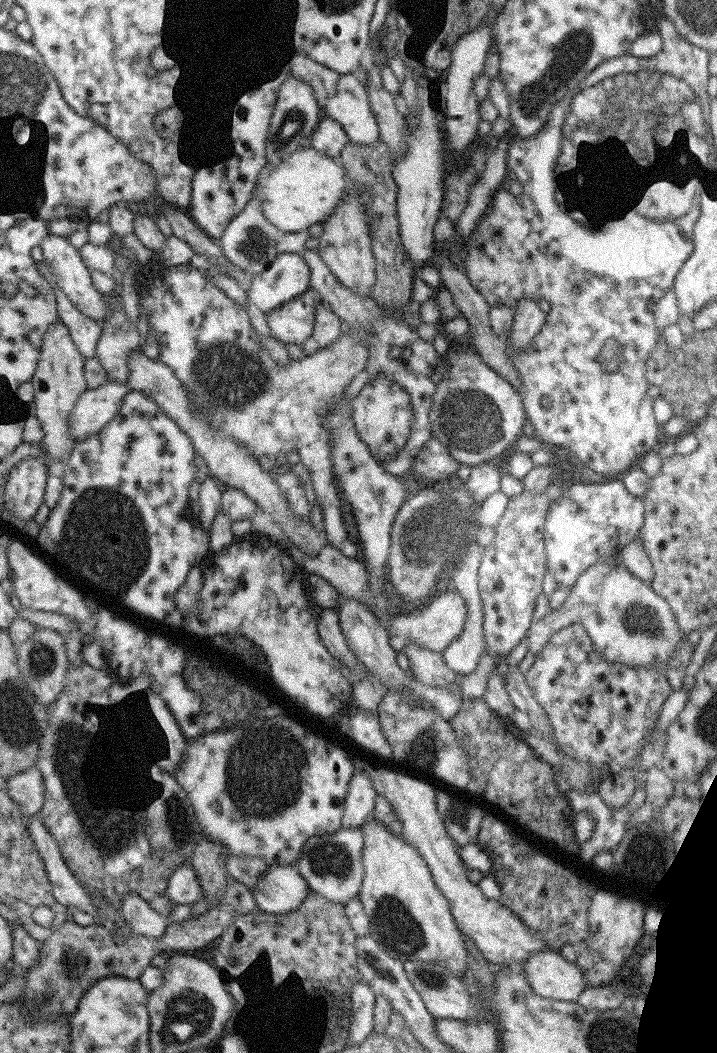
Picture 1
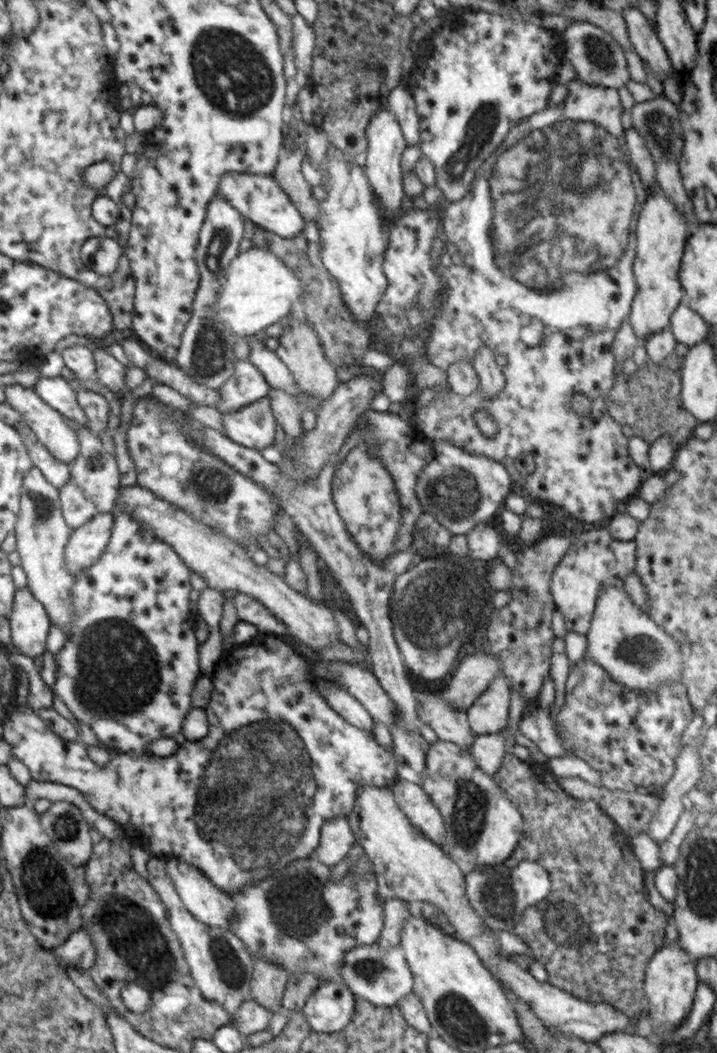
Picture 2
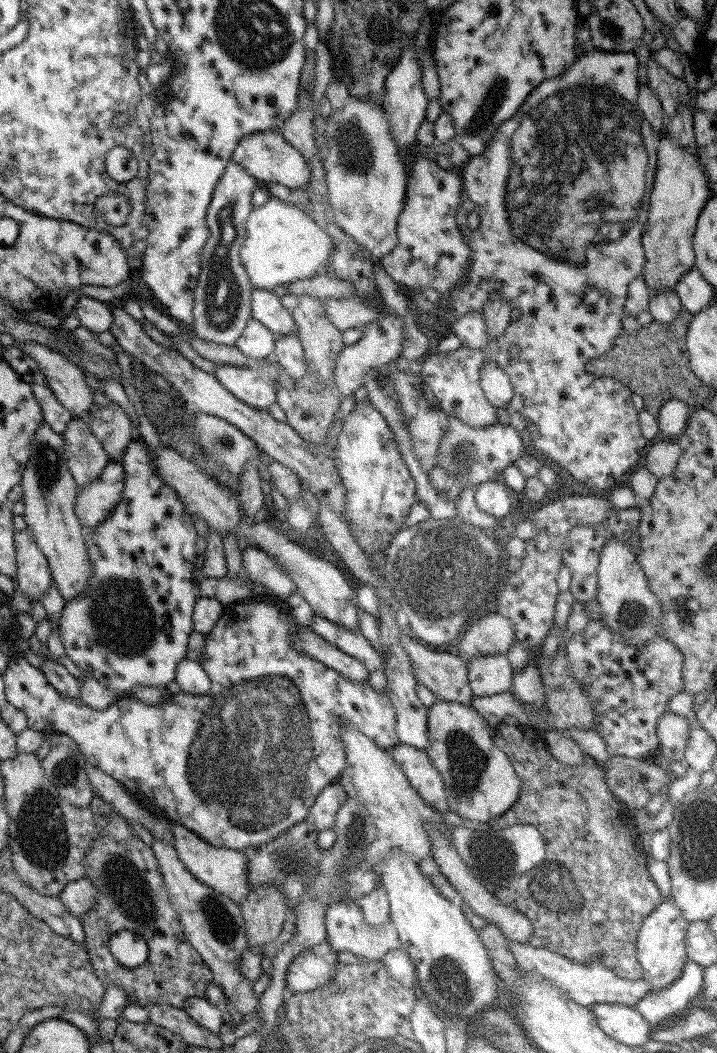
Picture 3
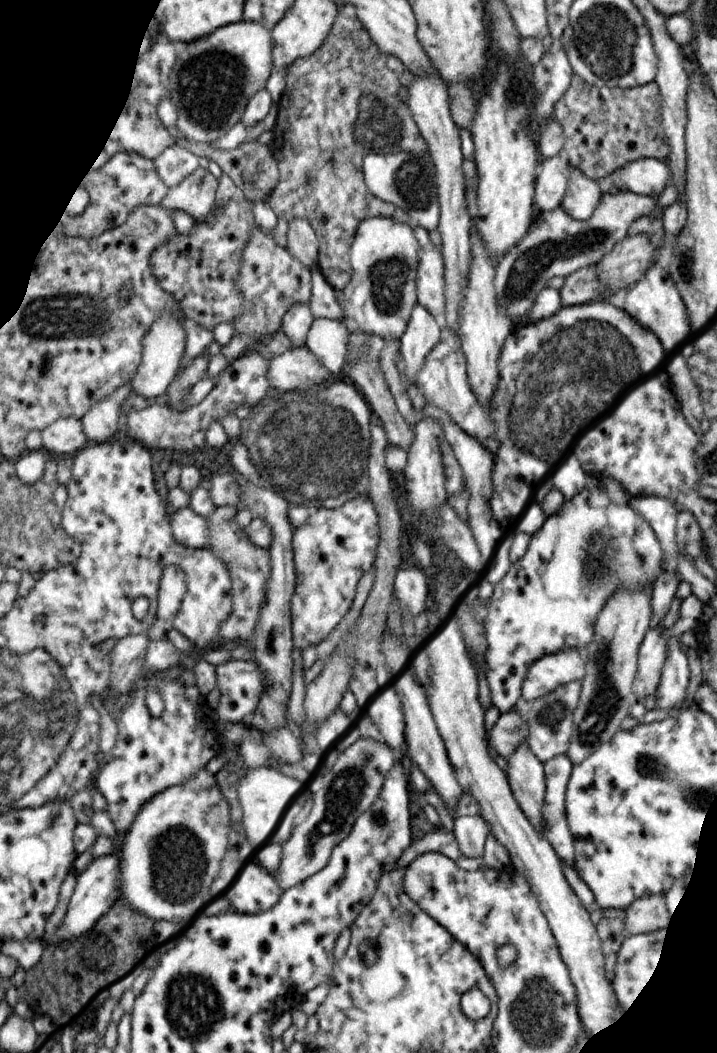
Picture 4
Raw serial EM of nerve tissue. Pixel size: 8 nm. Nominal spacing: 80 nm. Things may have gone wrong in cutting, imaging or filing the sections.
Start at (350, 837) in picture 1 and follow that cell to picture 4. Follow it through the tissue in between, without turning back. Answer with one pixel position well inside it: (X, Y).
(582, 193)

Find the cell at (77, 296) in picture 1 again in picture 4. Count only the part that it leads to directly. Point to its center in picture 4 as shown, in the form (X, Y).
(526, 774)

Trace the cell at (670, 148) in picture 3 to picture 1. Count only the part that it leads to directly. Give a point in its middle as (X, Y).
(702, 277)

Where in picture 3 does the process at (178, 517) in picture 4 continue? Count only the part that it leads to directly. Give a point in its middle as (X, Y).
(473, 456)

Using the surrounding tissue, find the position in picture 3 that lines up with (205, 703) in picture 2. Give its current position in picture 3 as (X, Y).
(206, 659)

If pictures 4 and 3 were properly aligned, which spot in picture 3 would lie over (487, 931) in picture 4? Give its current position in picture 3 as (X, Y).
(32, 240)

